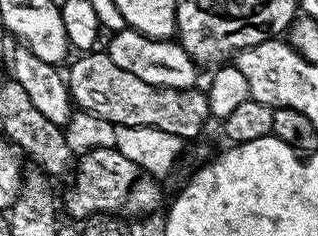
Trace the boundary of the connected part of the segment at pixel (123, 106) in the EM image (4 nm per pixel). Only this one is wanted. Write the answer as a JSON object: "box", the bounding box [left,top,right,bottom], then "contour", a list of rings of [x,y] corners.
{"box":[66,51,210,141],"contour":[[[90,51],[81,54],[66,71],[67,85],[69,87],[71,100],[77,108],[83,112],[100,115],[108,119],[116,126],[128,127],[152,127],[153,129],[165,131],[168,135],[176,135],[183,141],[196,138],[202,131],[204,123],[209,122],[210,108],[205,90],[195,87],[192,89],[156,88],[150,83],[145,83],[130,71],[121,70],[111,57],[104,51]]]}

